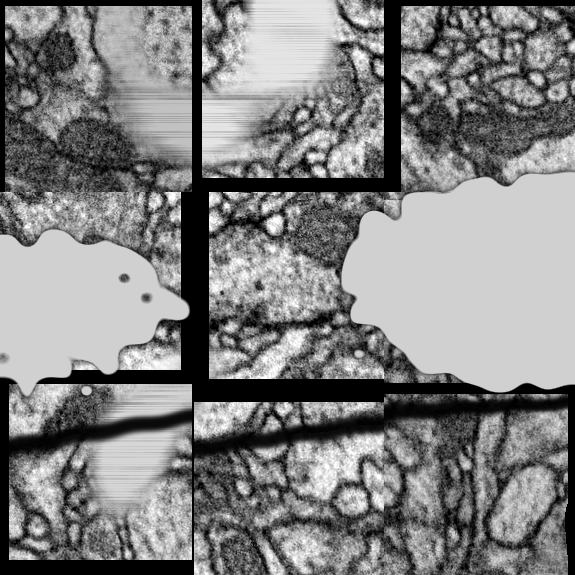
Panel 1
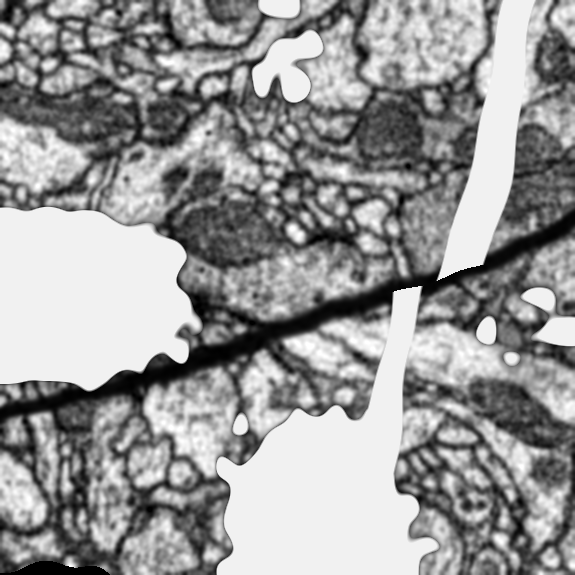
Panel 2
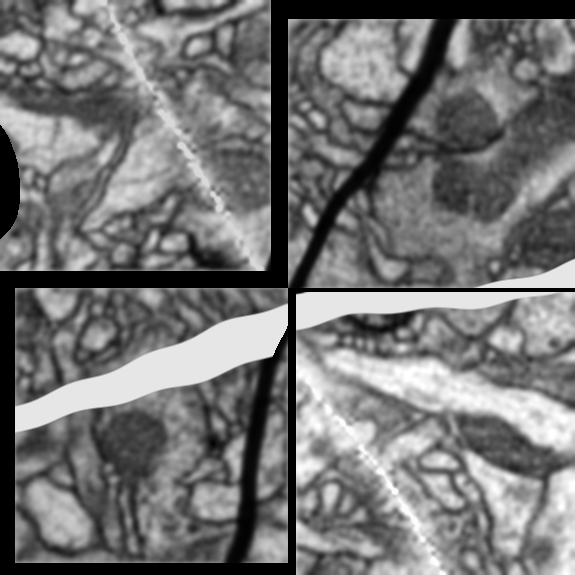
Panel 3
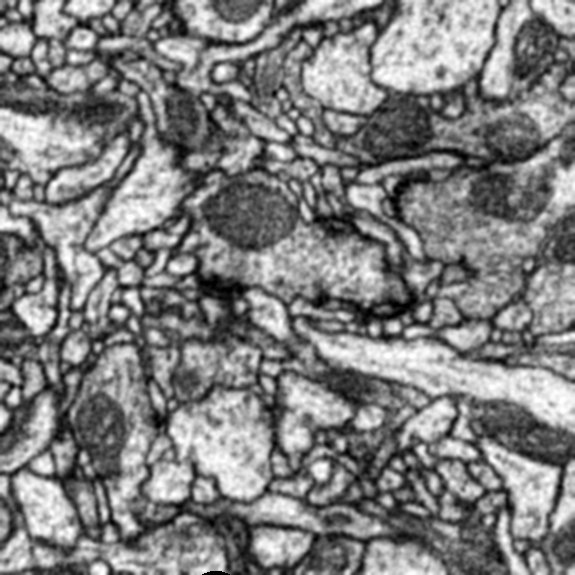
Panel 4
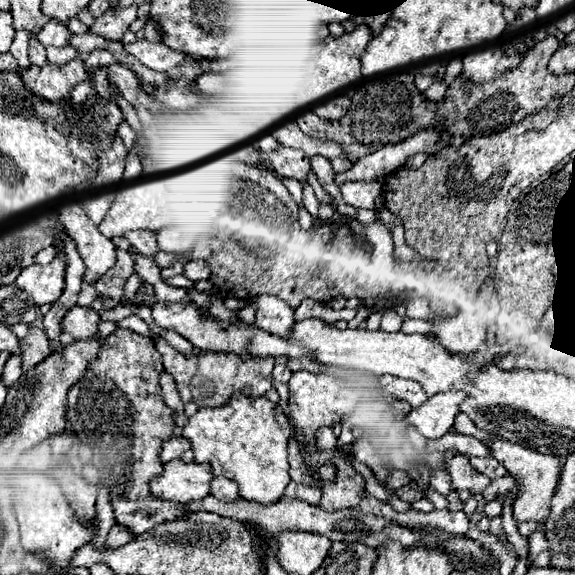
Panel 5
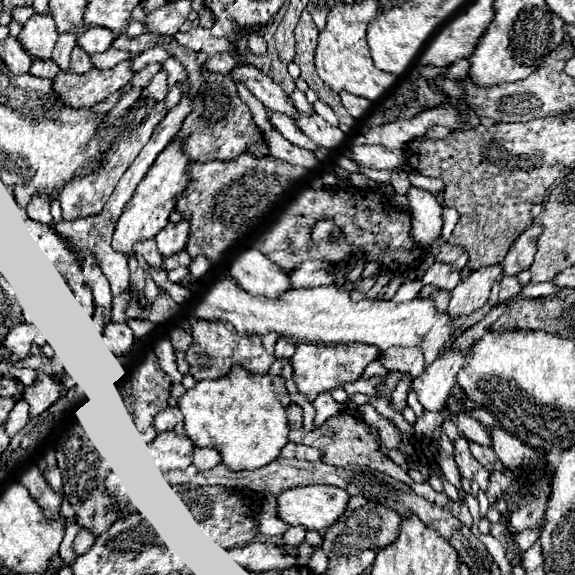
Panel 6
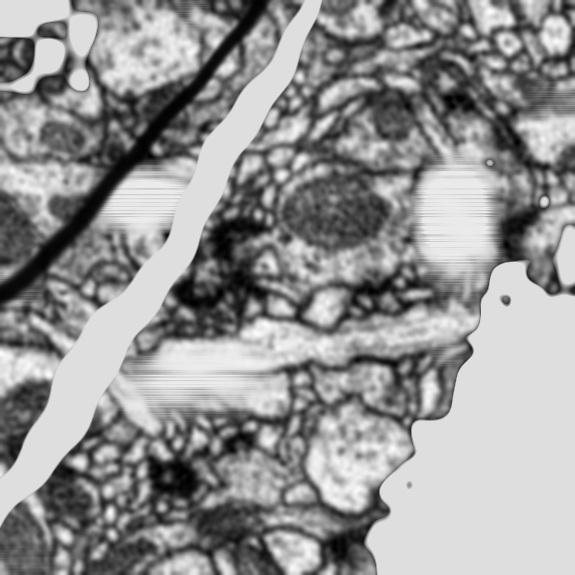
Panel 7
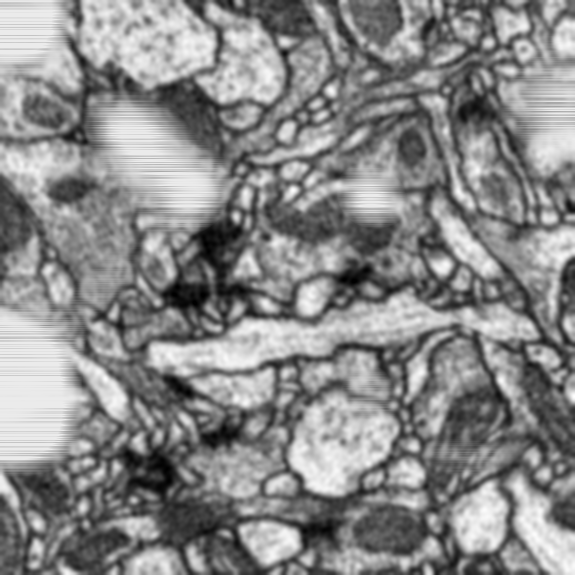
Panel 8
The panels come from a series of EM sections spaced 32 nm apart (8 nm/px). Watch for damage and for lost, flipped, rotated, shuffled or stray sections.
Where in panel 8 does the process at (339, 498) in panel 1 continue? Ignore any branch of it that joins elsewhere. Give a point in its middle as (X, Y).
(374, 480)

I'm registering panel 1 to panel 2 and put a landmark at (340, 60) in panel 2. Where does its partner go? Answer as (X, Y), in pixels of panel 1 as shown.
(242, 50)

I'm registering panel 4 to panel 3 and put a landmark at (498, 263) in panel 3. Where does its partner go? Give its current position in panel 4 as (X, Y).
(532, 261)

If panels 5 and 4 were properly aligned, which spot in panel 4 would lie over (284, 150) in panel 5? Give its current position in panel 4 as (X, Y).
(295, 159)

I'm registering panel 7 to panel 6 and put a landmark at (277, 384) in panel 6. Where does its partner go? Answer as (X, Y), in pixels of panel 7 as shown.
(312, 415)

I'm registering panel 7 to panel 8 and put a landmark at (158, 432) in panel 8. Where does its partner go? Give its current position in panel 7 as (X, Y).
(178, 435)

